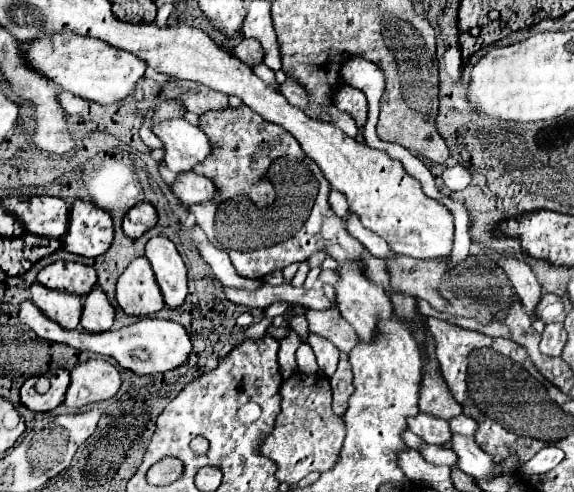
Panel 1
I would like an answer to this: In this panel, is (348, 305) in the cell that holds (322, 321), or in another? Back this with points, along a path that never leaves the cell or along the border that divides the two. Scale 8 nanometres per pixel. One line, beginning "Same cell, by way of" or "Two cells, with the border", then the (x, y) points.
Two cells, with the border (334, 306), (339, 310), (342, 318), (352, 325), (359, 339)

